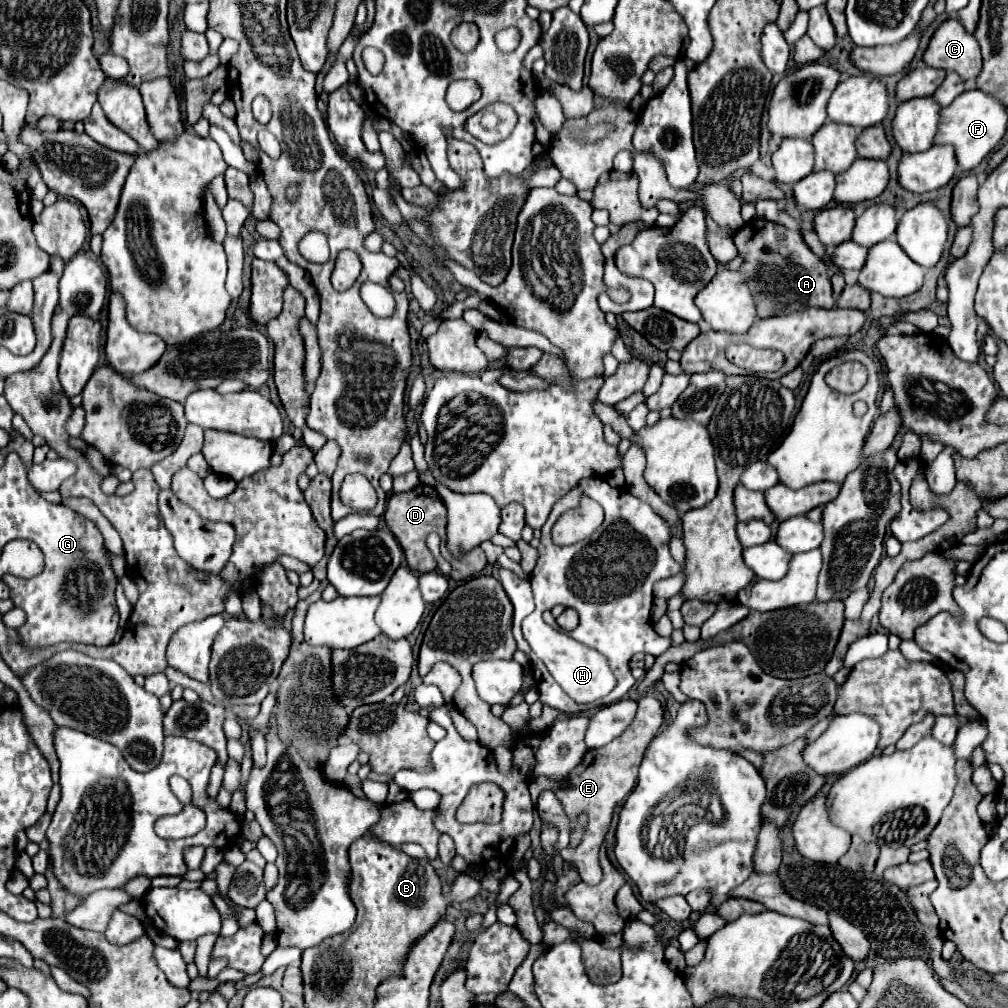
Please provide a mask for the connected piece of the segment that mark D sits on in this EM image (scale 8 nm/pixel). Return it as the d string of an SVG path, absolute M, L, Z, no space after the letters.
M418 485L416 489L404 493L404 495L390 495L388 507L386 507L386 525L390 523L392 533L396 535L398 543L402 545L406 553L406 561L410 569L416 573L428 573L436 569L436 559L432 557L430 549L426 547L426 535L436 531L444 539L444 525L446 525L446 507L438 499L438 493L434 487L428 485Z

